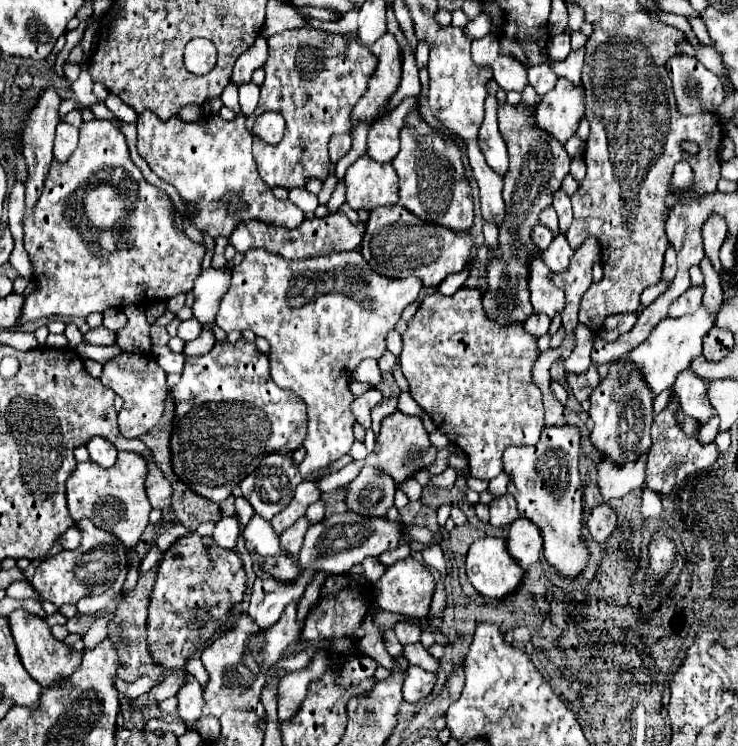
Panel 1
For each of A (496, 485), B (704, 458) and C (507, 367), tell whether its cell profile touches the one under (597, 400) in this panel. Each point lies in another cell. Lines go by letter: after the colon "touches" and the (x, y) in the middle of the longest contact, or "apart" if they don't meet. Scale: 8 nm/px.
A: apart
B: touches (650, 433)
C: apart

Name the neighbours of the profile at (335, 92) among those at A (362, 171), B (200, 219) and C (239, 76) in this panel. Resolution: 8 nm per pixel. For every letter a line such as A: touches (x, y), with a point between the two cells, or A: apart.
A: apart
B: touches (256, 165)
C: touches (267, 51)

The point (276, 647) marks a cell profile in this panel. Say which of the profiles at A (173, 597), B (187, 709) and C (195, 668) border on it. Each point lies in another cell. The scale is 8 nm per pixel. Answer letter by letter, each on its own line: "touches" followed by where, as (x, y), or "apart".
A: touches (205, 645)
B: touches (203, 701)
C: touches (206, 671)

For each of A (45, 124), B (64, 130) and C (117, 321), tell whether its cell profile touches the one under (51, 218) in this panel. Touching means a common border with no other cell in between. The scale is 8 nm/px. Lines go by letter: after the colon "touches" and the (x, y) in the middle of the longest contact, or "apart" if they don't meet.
A: touches (42, 188)
B: touches (72, 152)
C: touches (114, 307)

